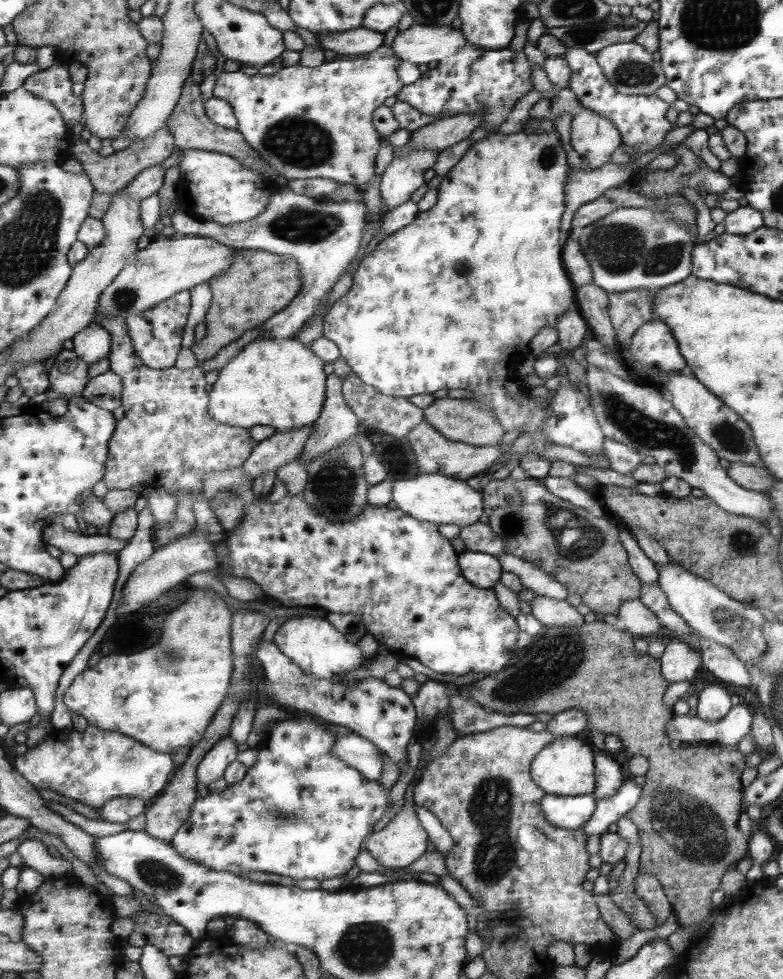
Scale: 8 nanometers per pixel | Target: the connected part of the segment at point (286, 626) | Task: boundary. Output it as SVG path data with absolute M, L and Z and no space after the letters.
M295 616L278 627L272 643L279 652L290 657L302 672L317 679L331 679L347 674L363 663L364 657L359 647L345 640L343 635L327 622L327 618Z

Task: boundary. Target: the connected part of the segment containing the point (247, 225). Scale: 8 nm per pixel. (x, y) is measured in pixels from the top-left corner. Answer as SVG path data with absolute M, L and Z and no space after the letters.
M279 189L267 203L266 210L261 215L257 215L254 219L244 223L235 223L223 226L211 221L205 221L197 215L188 214L184 210L175 210L170 214L170 221L176 235L199 235L207 237L222 244L229 245L233 250L247 249L258 250L278 254L279 256L289 256L294 258L302 272L302 292L291 302L291 304L283 308L283 311L277 312L262 323L258 328L257 336L254 336L253 342L259 340L277 340L277 339L294 339L297 330L304 326L304 323L317 311L321 299L331 291L331 287L335 285L337 280L346 274L349 264L358 255L358 250L362 242L362 231L367 220L367 212L363 203L357 201L345 202L329 202L315 200L311 197L293 193L290 189Z

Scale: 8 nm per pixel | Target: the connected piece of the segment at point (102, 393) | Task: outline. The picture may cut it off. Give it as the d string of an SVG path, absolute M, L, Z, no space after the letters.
M109 368L104 373L91 378L82 395L92 404L112 412L122 406L123 389L123 377Z

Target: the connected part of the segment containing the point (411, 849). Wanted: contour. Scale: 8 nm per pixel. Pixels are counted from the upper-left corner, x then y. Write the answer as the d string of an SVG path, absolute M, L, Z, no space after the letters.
M415 769L412 781L405 789L405 802L403 808L398 811L398 814L393 816L393 819L387 823L383 829L379 829L366 840L366 850L378 864L385 868L397 869L409 866L411 862L415 862L425 850L427 850L427 833L419 826L419 821L415 818L414 802L413 802L413 788L418 783L422 772L420 769Z

